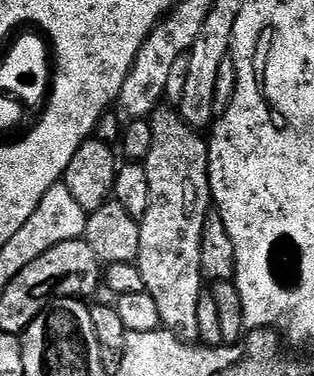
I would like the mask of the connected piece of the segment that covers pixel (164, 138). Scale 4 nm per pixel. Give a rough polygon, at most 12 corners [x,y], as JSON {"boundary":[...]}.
{"boundary":[[150,119],[138,267],[165,330],[199,339],[208,143]]}

